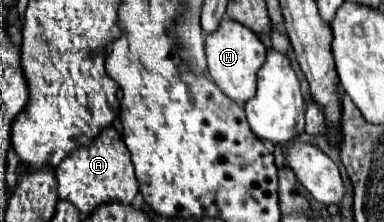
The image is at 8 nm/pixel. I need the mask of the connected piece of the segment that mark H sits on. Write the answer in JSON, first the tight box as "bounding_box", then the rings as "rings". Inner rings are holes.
{"bounding_box":[206,18,266,102],"rings":[[[224,18],[220,26],[206,38],[206,60],[210,78],[216,86],[234,102],[246,102],[256,94],[256,72],[266,60],[266,48],[260,42],[258,34],[246,28],[244,24]]]}

